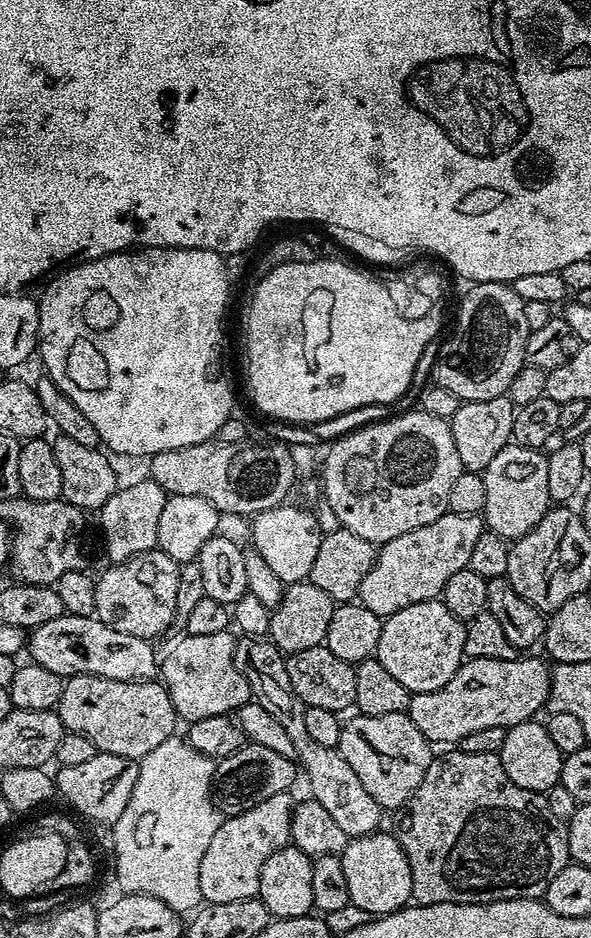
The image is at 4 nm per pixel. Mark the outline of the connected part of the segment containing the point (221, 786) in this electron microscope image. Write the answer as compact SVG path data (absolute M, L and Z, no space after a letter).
M245 743L213 767L212 800L225 817L237 816L250 810L250 806L258 806L258 802L266 802L266 798L274 798L274 794L288 792L296 780L296 772L298 776L297 765L290 758L282 758L282 754L267 746Z

